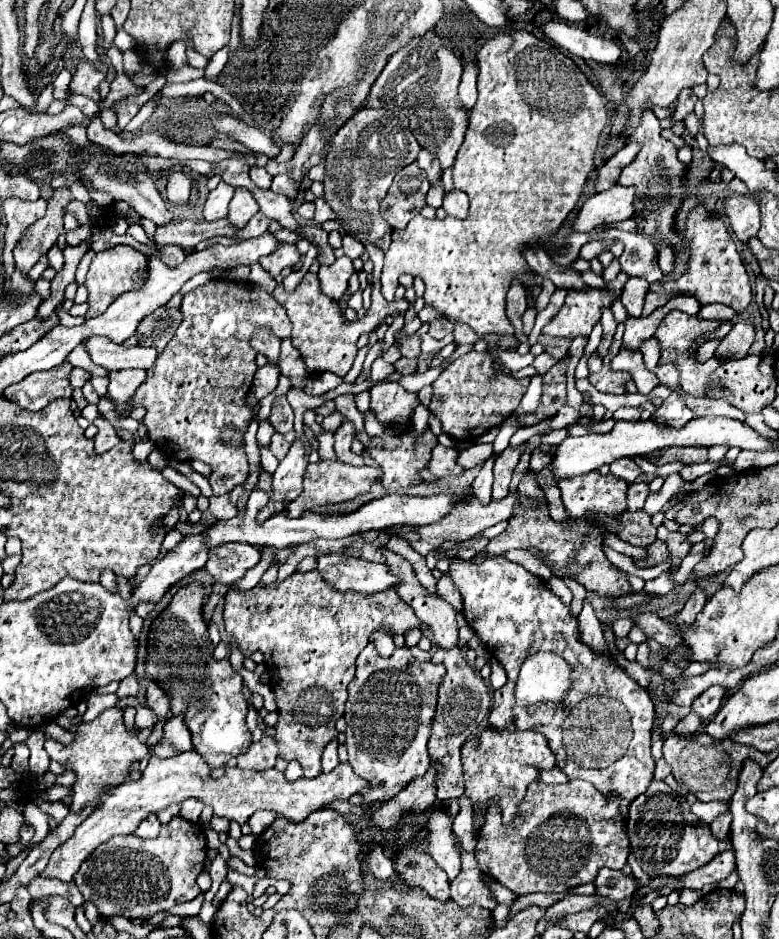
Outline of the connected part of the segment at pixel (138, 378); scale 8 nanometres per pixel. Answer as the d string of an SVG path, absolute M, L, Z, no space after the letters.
M117 370L109 372L109 394L115 400L115 408L127 416L127 410L131 410L129 398L135 394L135 390L145 382L147 372L145 370Z

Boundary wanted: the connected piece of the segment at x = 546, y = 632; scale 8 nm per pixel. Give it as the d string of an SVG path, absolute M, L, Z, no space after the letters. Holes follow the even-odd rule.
M487 556L485 562L469 562L469 560L457 560L451 562L451 578L455 582L455 588L461 592L465 608L465 620L475 630L479 640L485 644L485 648L503 664L507 672L507 684L493 692L493 704L489 712L489 726L497 730L537 730L541 732L551 752L555 754L557 768L567 774L569 778L587 780L601 794L617 794L621 798L621 818L623 822L629 816L629 802L633 798L645 794L647 786L653 780L655 760L651 756L651 732L653 732L653 700L647 690L643 690L635 680L631 680L611 658L597 656L593 650L585 644L579 644L579 630L577 630L577 618L569 616L569 606L565 606L545 584L545 580L533 576L523 566L509 562L505 556ZM537 650L557 650L569 666L571 666L571 678L573 686L567 694L567 702L559 702L553 706L537 704L521 708L513 702L513 678L517 678L517 666L525 662L529 654L537 654Z

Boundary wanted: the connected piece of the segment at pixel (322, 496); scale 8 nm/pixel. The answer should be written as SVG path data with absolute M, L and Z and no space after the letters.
M319 460L317 464L307 466L303 492L297 496L297 500L293 500L287 506L287 514L289 514L289 518L299 518L299 514L305 514L309 510L319 510L319 508L329 506L329 504L351 500L355 496L369 492L371 484L377 478L379 478L379 468L375 468L375 466L349 466L349 464L341 464L341 462Z

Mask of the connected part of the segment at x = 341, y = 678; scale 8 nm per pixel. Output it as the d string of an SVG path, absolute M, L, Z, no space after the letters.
M317 570L299 574L295 572L281 584L269 588L255 586L249 592L231 590L225 596L225 628L231 638L237 638L243 656L251 656L261 650L271 676L271 690L277 696L277 746L279 758L285 762L297 760L303 768L305 778L317 778L321 774L321 754L325 746L337 738L335 722L343 716L347 686L355 678L355 660L369 642L369 634L379 626L393 626L397 634L405 634L409 628L419 628L421 620L413 614L413 608L401 600L395 590L377 594L361 592L339 592L321 578Z

